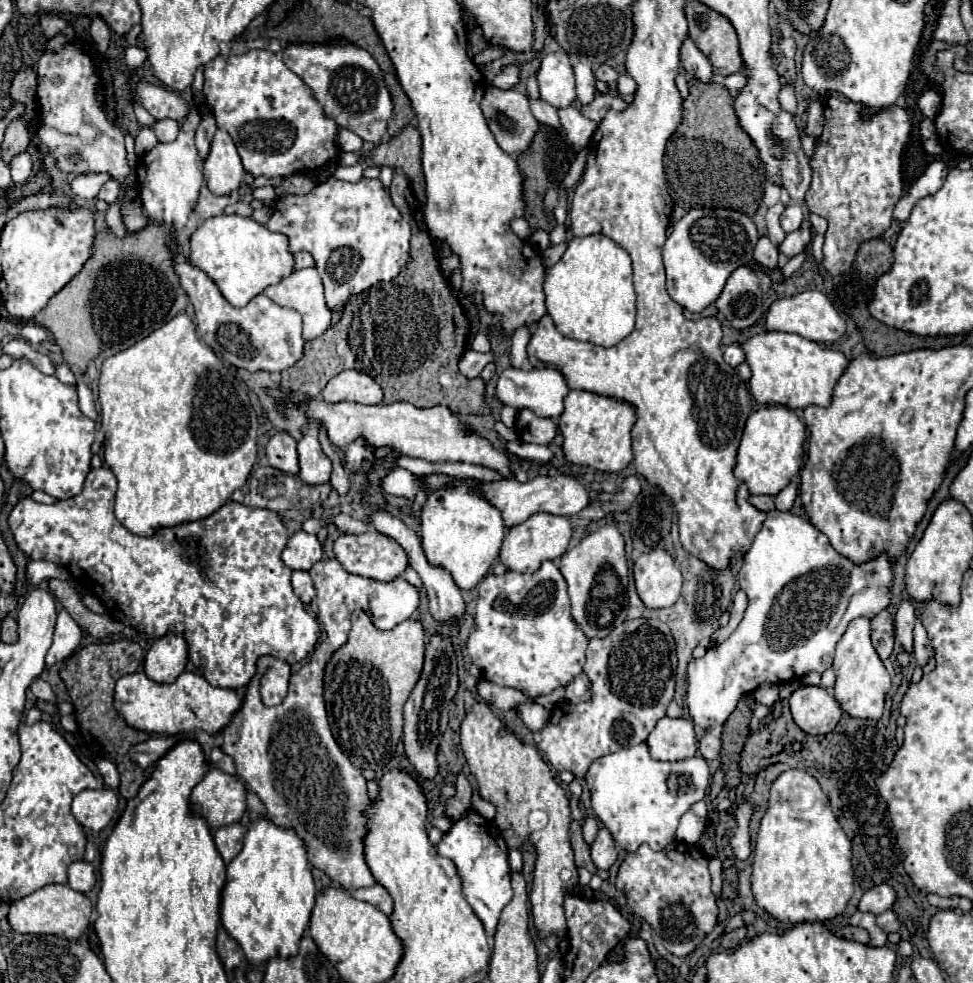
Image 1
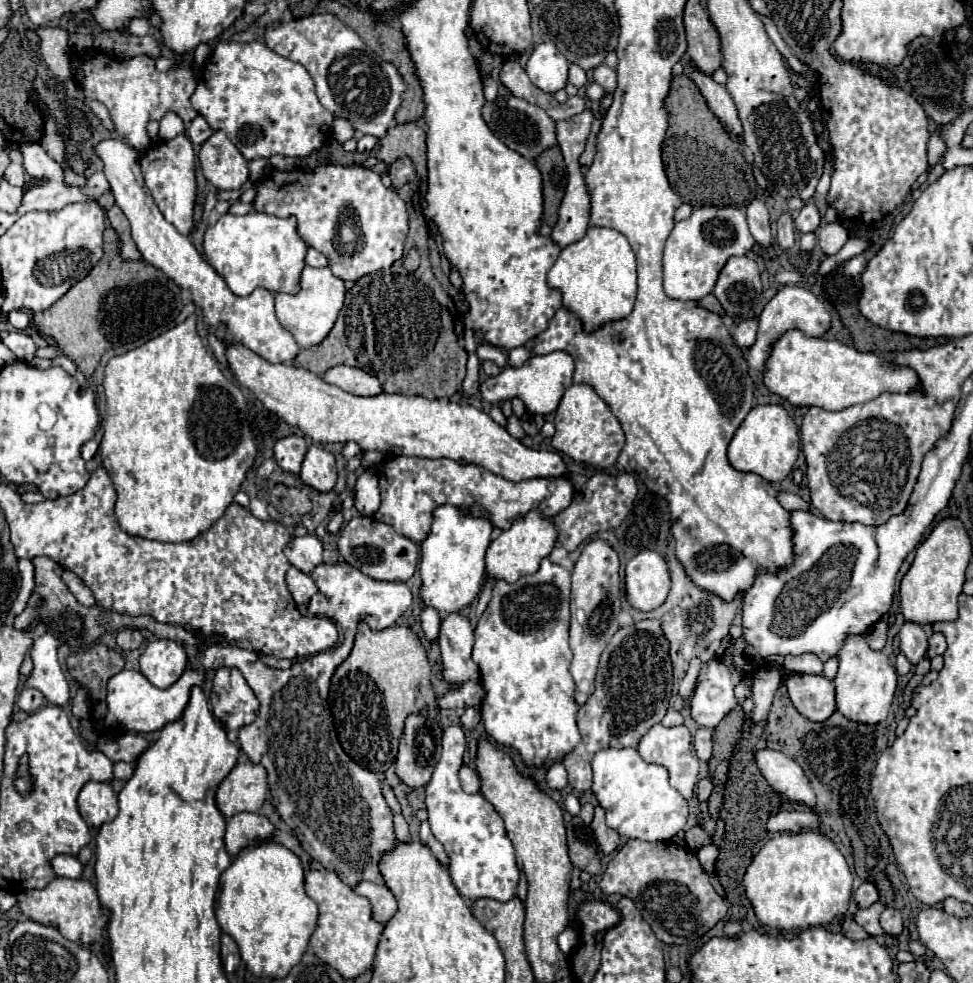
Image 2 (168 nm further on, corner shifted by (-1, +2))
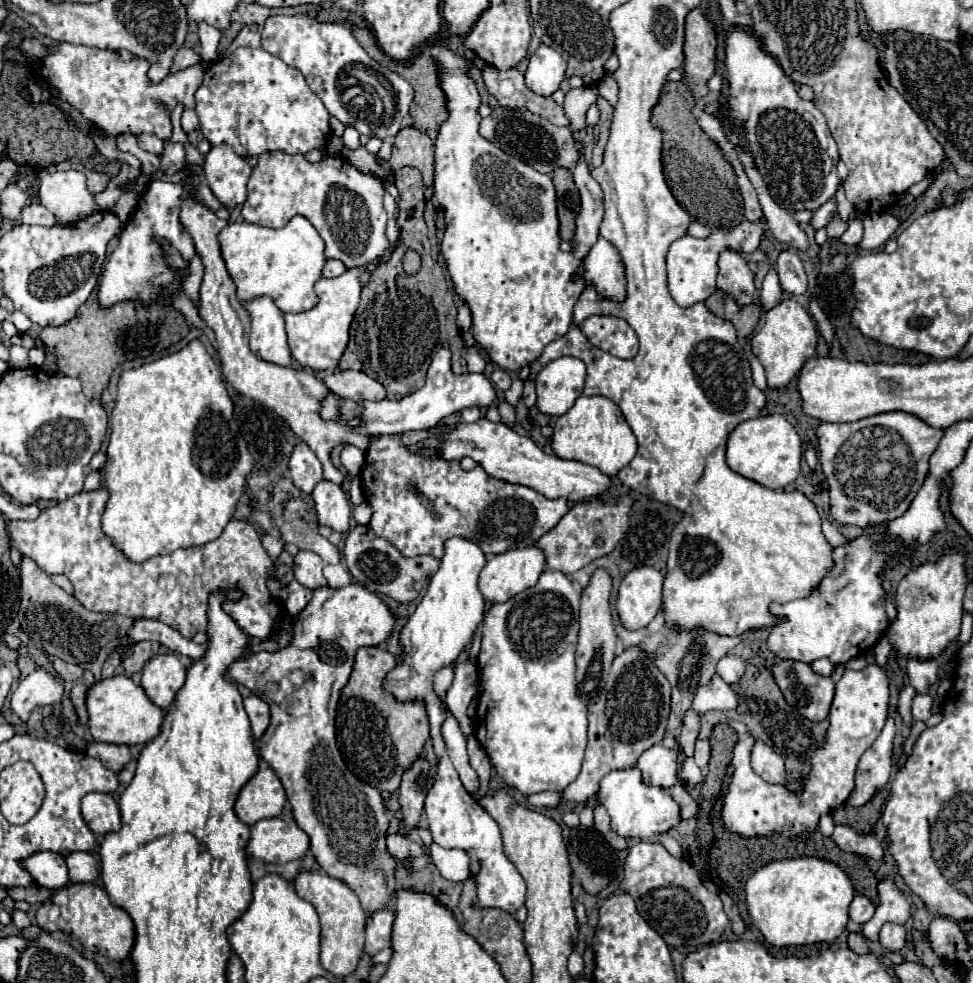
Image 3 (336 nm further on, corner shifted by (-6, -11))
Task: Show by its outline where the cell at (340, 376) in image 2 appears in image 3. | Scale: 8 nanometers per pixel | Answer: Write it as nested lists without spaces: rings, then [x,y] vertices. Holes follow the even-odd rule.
[[[337,371],[337,373],[329,373],[325,377],[325,385],[341,395],[341,397],[349,397],[353,401],[381,401],[387,397],[385,387],[371,379],[369,375],[365,375],[363,371]]]

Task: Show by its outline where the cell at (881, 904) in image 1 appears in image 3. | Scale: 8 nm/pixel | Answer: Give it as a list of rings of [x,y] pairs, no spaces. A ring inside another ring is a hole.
[[[855,895],[855,899],[849,905],[849,919],[855,923],[867,923],[875,913],[875,905],[863,897],[863,895]]]

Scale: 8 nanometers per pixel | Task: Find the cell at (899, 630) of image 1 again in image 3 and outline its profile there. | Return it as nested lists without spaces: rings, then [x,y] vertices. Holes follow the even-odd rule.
[[[909,659],[907,661],[909,683],[915,687],[917,693],[929,693],[931,685],[937,683],[937,669],[939,665],[935,659],[927,659],[927,661]]]

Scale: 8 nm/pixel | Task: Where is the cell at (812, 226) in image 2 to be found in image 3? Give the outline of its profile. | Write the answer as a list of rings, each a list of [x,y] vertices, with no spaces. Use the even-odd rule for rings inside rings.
[[[833,197],[833,199],[829,199],[823,207],[819,207],[819,209],[813,213],[811,225],[813,225],[815,229],[821,229],[821,227],[825,227],[825,225],[831,223],[831,219],[833,219],[835,213],[837,213],[837,199]]]

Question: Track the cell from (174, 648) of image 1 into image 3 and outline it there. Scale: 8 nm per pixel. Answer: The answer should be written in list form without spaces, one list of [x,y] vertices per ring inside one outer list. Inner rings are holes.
[[[173,653],[155,655],[143,667],[141,687],[147,693],[147,697],[161,709],[167,709],[173,703],[173,697],[183,687],[183,683],[185,667]]]

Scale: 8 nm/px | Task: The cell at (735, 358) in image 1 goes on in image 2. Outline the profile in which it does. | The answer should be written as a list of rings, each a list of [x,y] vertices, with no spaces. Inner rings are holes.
[[[756,318],[746,320],[746,322],[740,322],[736,326],[736,330],[734,330],[734,336],[732,336],[734,338],[734,344],[738,348],[742,348],[742,350],[750,350],[754,346],[754,342],[756,342],[756,328],[758,328]]]

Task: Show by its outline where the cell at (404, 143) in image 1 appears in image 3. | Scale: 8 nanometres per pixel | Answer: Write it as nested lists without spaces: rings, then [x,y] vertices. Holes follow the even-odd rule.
[[[405,127],[395,135],[393,153],[389,159],[389,165],[393,171],[399,171],[401,167],[415,167],[423,173],[425,187],[433,185],[433,141],[427,133]]]

